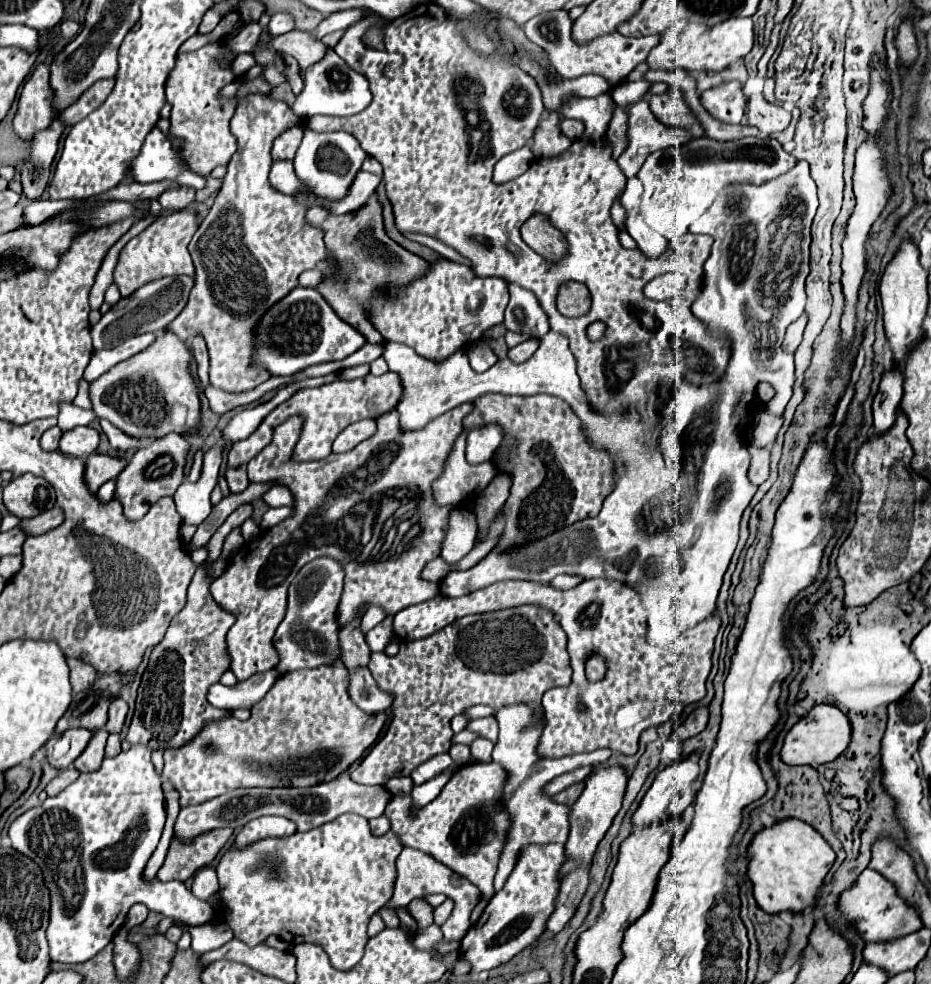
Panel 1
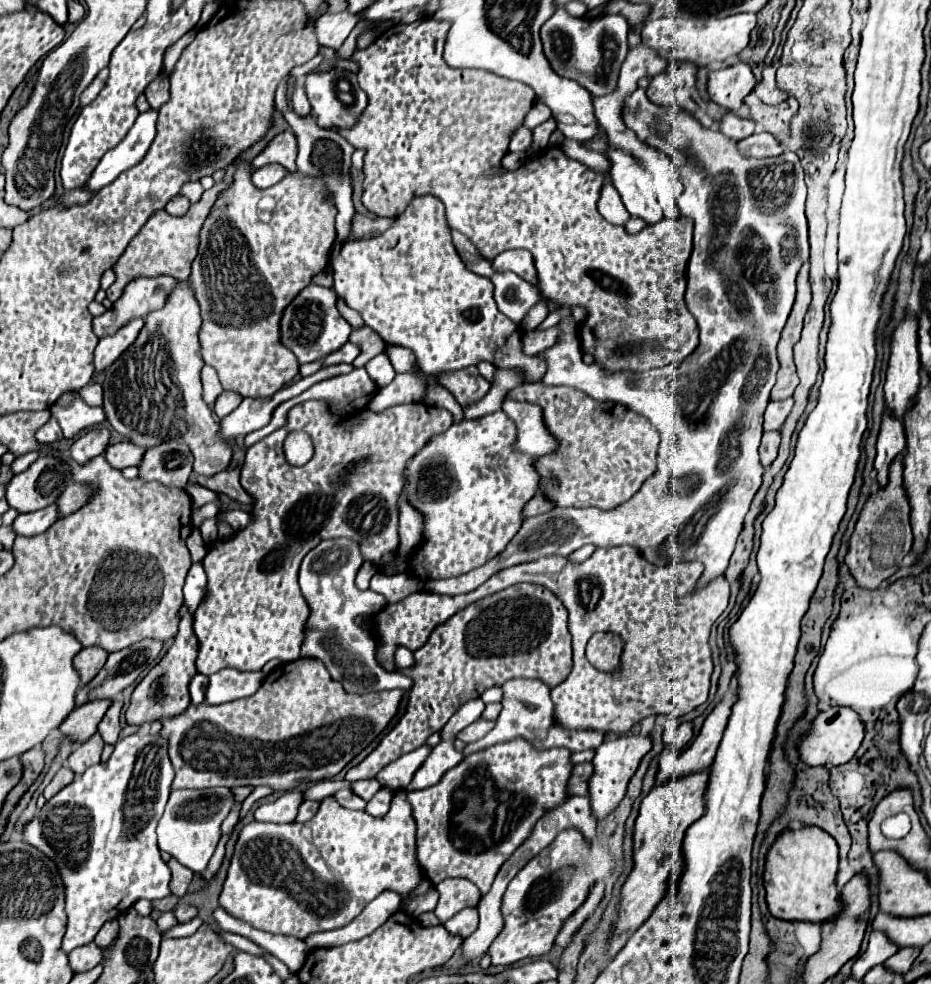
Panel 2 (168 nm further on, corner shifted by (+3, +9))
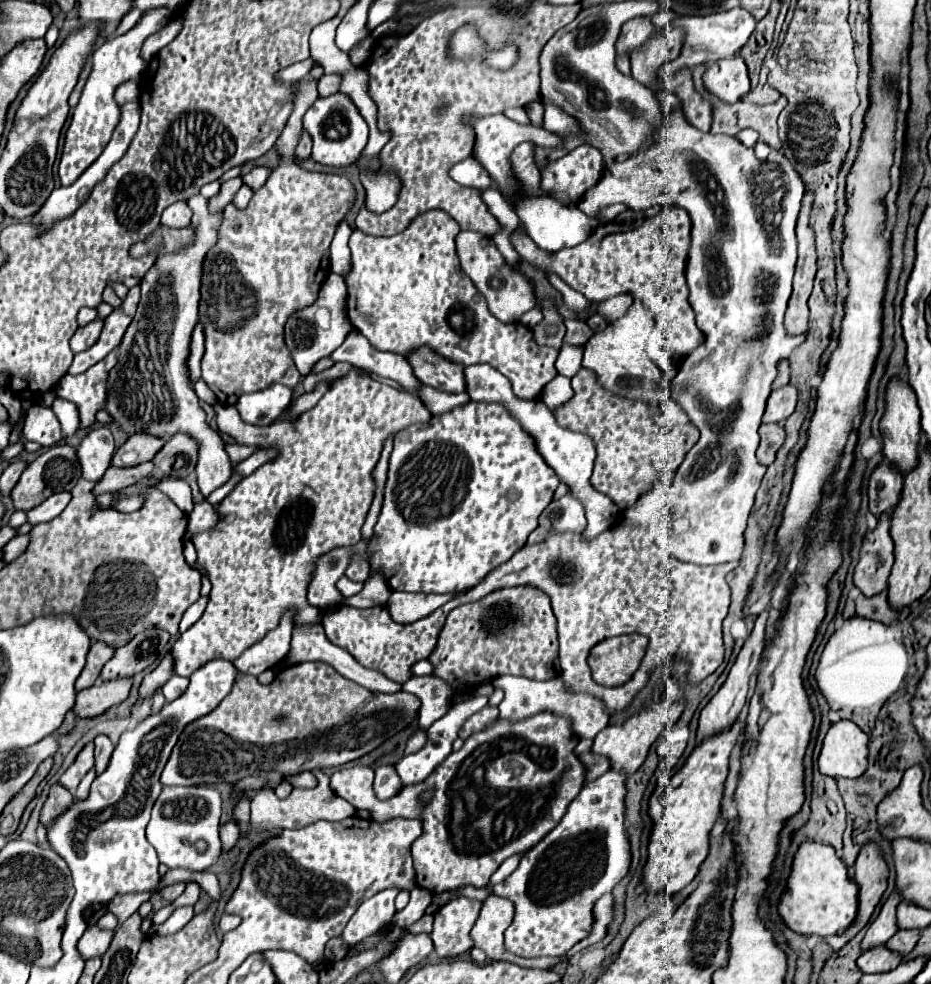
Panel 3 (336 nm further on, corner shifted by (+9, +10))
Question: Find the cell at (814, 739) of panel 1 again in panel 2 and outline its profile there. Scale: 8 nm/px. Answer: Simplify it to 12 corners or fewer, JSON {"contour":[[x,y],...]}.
{"contour":[[851,708],[813,718],[797,744],[807,766],[851,760],[863,724]]}

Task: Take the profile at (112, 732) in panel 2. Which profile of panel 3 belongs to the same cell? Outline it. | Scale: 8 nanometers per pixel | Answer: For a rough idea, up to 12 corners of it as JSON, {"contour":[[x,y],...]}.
{"contour":[[109,737],[95,739],[95,773],[107,769],[115,745]]}

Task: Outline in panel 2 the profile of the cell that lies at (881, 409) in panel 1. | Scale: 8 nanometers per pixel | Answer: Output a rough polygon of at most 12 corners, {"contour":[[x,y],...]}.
{"contour":[[885,410],[875,458],[879,486],[905,452],[903,422]]}

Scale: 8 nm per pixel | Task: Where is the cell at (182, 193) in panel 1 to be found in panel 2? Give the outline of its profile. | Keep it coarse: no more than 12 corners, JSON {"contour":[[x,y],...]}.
{"contour":[[181,194],[167,202],[165,210],[173,216],[187,212],[189,202]]}

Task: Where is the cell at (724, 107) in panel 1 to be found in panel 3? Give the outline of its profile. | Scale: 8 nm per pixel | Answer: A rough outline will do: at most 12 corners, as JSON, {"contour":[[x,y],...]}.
{"contour":[[743,57],[715,61],[703,75],[725,103],[749,93]]}

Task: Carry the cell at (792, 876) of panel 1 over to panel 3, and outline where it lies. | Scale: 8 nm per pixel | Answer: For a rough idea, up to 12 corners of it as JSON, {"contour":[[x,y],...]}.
{"contour":[[805,841],[779,915],[799,935],[839,935],[859,887],[831,845]]}

